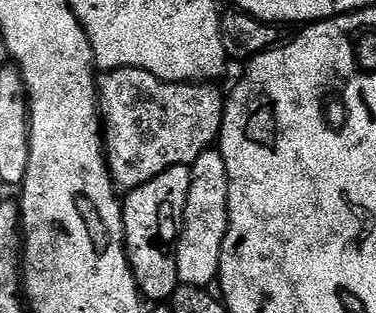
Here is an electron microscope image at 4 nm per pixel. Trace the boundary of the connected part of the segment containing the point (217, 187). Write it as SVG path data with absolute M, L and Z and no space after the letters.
M218 148L201 152L191 165L191 183L175 248L177 276L184 286L210 287L219 277L221 248L229 228L229 172Z

